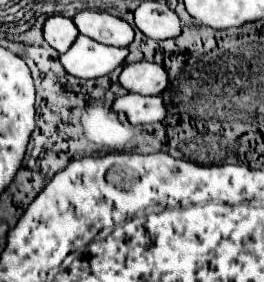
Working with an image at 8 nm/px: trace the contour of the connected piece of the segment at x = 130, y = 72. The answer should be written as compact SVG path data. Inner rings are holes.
M130 63L120 73L120 83L130 93L160 95L168 87L168 71L156 63Z

